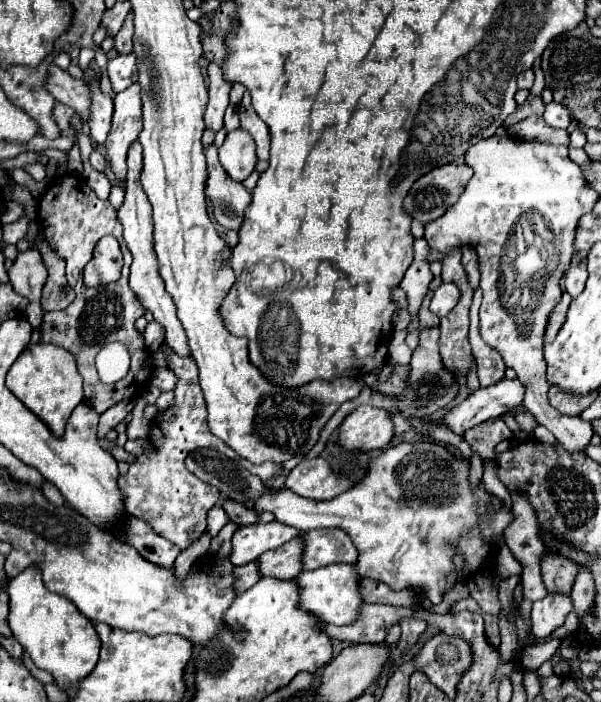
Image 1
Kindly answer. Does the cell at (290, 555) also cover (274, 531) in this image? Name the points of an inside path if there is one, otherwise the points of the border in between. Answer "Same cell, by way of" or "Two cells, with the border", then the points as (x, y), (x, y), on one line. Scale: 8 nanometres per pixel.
Two cells, with the border (257, 561), (264, 553), (276, 549), (276, 547), (281, 547), (288, 541), (302, 535)

